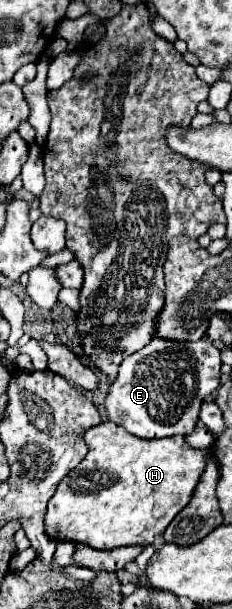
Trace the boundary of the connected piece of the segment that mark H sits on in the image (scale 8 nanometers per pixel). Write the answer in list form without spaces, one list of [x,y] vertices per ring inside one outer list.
[[[104,421],[90,427],[84,433],[84,441],[88,447],[86,457],[62,479],[46,509],[44,527],[52,541],[74,541],[90,545],[92,549],[116,549],[122,545],[152,543],[156,535],[166,531],[176,513],[184,509],[204,469],[206,451],[192,449],[180,435],[164,439],[140,439],[128,433],[124,427]]]

